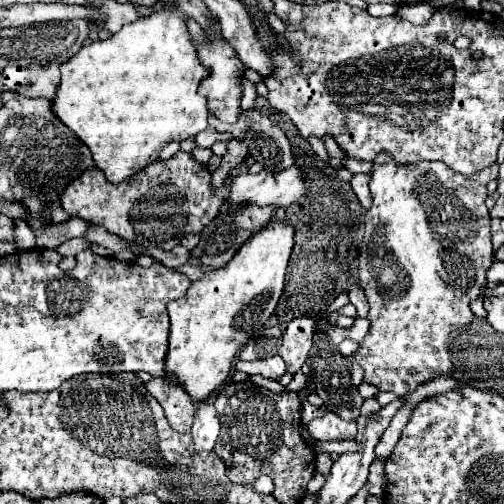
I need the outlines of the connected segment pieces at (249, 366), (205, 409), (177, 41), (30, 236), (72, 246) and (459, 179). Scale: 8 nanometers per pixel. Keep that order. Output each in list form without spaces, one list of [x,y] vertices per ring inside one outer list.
[[[276,355],[276,357],[268,357],[264,361],[254,361],[254,363],[238,361],[236,371],[242,371],[246,375],[262,375],[262,377],[268,377],[268,379],[278,379],[278,377],[282,377],[286,373],[286,365]]]
[[[204,399],[200,403],[194,403],[194,423],[192,423],[192,437],[196,451],[212,451],[214,443],[220,433],[220,423],[214,411],[212,399]]]
[[[160,9],[148,17],[140,17],[106,41],[84,45],[72,59],[60,65],[60,71],[62,83],[52,99],[52,113],[88,145],[96,167],[114,185],[156,161],[166,143],[174,139],[184,141],[208,127],[207,101],[198,95],[198,87],[209,76],[209,70],[203,64],[200,69],[200,59],[190,41],[182,11]]]
[[[12,219],[12,221],[14,221],[14,243],[20,249],[36,247],[36,235],[32,233],[32,229],[28,225],[22,225],[20,219]]]
[[[70,239],[70,241],[64,241],[56,251],[60,253],[60,255],[64,255],[66,257],[66,262],[63,262],[62,271],[66,272],[76,265],[76,255],[80,253],[80,251],[86,251],[86,249],[90,249],[92,247],[92,243],[90,241],[86,241],[86,239]]]
[[[386,151],[378,153],[370,171],[370,191],[372,191],[372,199],[374,205],[366,211],[366,235],[364,235],[364,243],[362,243],[362,251],[360,251],[360,271],[358,271],[358,279],[360,285],[366,293],[366,299],[370,303],[370,313],[368,313],[368,321],[370,321],[370,331],[364,337],[364,341],[358,345],[358,349],[354,351],[354,361],[362,367],[364,371],[364,381],[378,387],[380,391],[390,391],[396,393],[400,397],[404,397],[406,393],[414,391],[420,383],[436,377],[436,375],[448,375],[452,369],[452,361],[450,361],[450,347],[448,341],[452,341],[452,335],[458,333],[458,329],[470,325],[470,321],[474,319],[474,313],[470,311],[470,301],[474,301],[476,297],[480,297],[480,291],[486,283],[486,271],[492,265],[492,235],[490,235],[490,215],[488,209],[484,205],[486,199],[486,185],[488,181],[498,177],[498,163],[482,169],[480,173],[472,175],[472,177],[464,177],[456,171],[452,171],[448,165],[440,163],[440,161],[418,161],[418,163],[398,163],[392,159],[392,155],[388,155]]]

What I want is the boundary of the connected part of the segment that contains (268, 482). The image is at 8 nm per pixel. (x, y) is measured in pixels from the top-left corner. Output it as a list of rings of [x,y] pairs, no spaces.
[[[260,475],[260,477],[252,483],[252,489],[258,491],[258,493],[262,493],[262,495],[270,495],[270,493],[274,491],[274,483],[272,483],[272,479],[270,479],[268,475]]]

